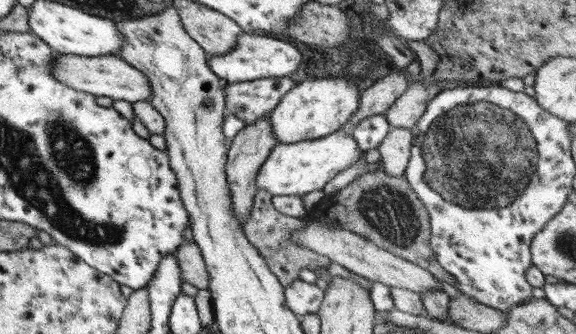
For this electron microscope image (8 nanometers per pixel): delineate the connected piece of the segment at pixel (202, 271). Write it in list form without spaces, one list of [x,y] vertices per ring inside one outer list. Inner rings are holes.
[[[192,241],[180,245],[175,252],[182,282],[193,284],[198,289],[209,290],[208,271],[200,247]]]

